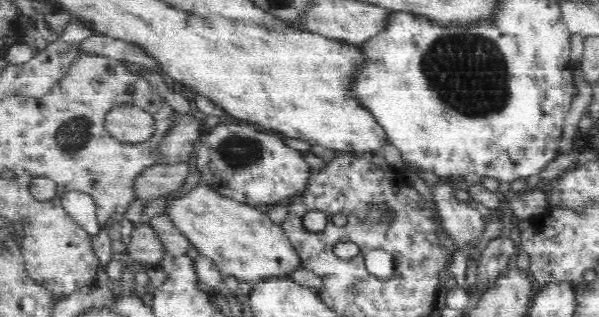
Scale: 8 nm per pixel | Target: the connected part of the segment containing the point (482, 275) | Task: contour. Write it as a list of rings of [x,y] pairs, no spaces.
[[[497,236],[492,238],[481,254],[481,264],[477,268],[478,281],[490,284],[502,273],[505,273],[512,260],[518,253],[520,244],[512,238]]]

